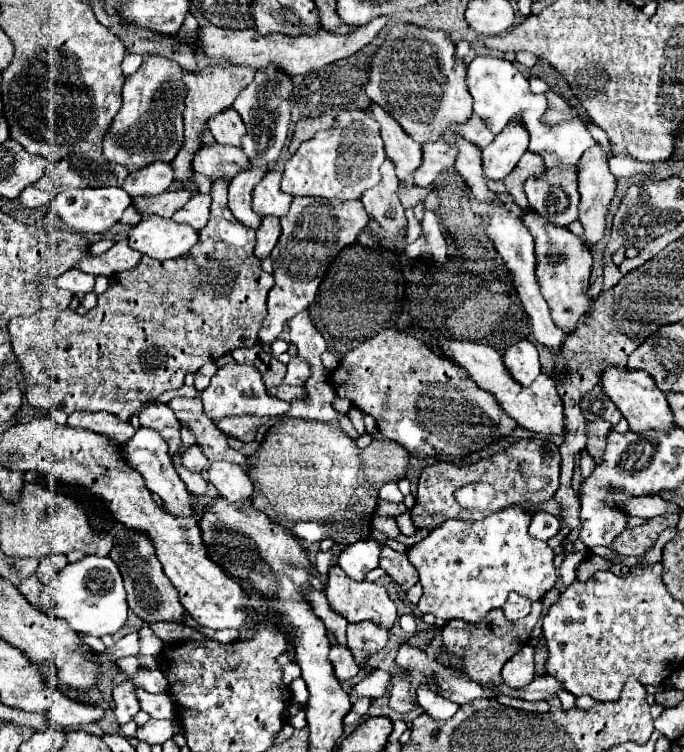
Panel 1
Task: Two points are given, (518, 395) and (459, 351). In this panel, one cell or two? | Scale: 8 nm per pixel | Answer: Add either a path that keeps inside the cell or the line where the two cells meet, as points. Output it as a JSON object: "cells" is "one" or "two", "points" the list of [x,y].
{"cells":"one","points":[[517,400]]}

